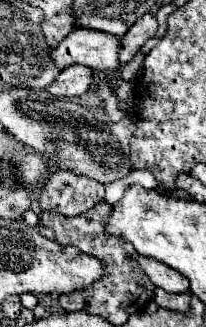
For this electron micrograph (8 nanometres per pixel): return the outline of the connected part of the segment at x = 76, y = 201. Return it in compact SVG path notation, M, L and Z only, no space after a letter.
M56 169L50 179L42 185L40 209L50 213L60 213L64 217L74 217L86 213L90 207L104 199L104 185L78 177L72 171Z

